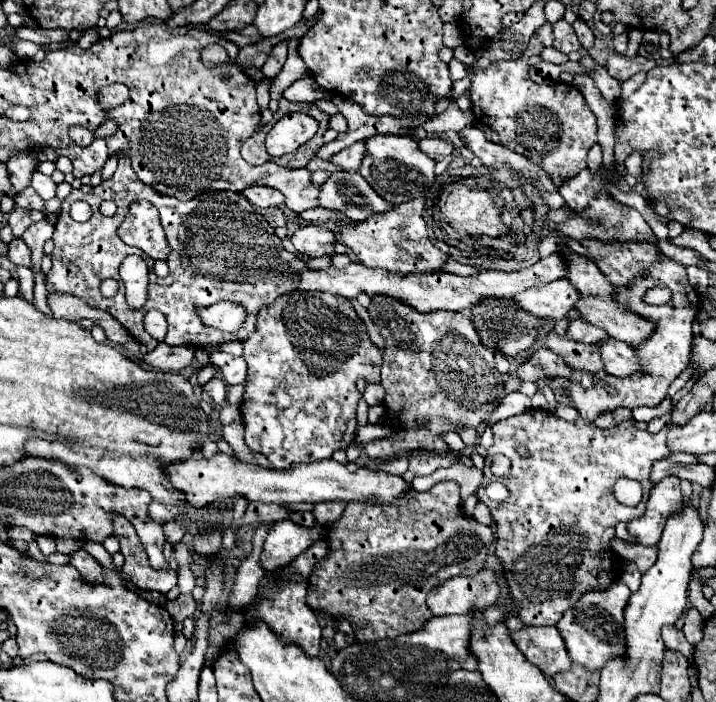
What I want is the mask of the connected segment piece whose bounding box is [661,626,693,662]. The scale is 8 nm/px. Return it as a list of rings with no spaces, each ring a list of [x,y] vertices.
[[[665,626],[661,630],[661,636],[663,636],[663,642],[665,642],[667,650],[675,650],[675,652],[683,654],[689,662],[693,660],[693,646],[685,640],[681,630],[677,630],[675,626]]]

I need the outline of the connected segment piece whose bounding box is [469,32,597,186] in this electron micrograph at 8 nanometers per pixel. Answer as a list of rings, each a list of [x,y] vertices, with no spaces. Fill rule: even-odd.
[[[535,32],[521,58],[493,62],[489,68],[477,70],[469,98],[475,118],[487,118],[487,126],[499,134],[505,148],[529,158],[559,186],[587,166],[587,152],[597,142],[597,120],[583,94],[573,84],[563,84],[561,88],[561,84],[535,84],[531,80],[529,58],[541,54],[543,48]]]

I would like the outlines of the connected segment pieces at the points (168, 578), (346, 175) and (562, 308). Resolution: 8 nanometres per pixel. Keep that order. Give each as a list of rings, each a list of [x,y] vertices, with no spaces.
[[[111,514],[111,522],[115,526],[115,538],[121,544],[121,554],[125,556],[123,574],[131,576],[131,582],[139,590],[157,590],[161,594],[167,594],[173,586],[177,586],[177,572],[165,572],[165,570],[153,570],[149,566],[149,560],[145,556],[145,550],[135,534],[135,528],[123,514]]]
[[[333,172],[321,186],[317,200],[321,208],[343,212],[355,222],[391,208],[359,172]]]
[[[555,280],[543,286],[535,286],[515,296],[513,302],[523,306],[527,314],[535,314],[547,322],[555,322],[567,316],[567,312],[575,306],[579,292],[567,280]]]

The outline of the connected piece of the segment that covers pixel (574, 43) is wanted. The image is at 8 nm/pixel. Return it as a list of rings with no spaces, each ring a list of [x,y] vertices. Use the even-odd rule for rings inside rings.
[[[561,18],[559,22],[553,24],[553,36],[555,36],[553,46],[555,46],[559,52],[569,54],[569,52],[581,48],[581,44],[579,44],[575,32],[573,32],[573,26],[571,26],[565,18]]]

